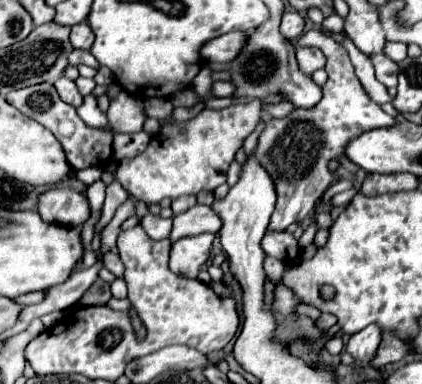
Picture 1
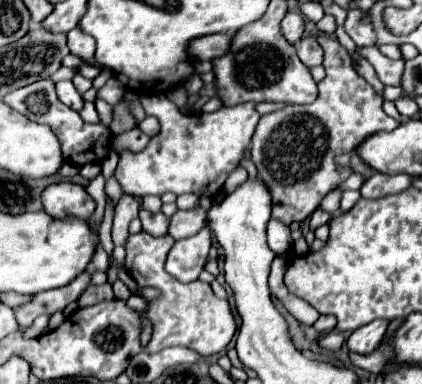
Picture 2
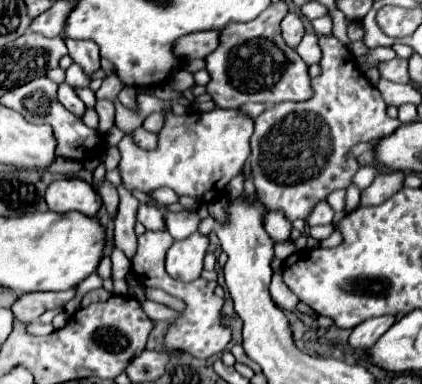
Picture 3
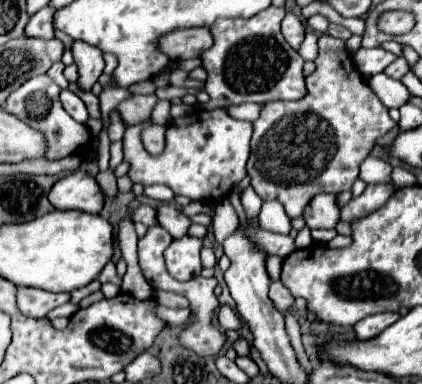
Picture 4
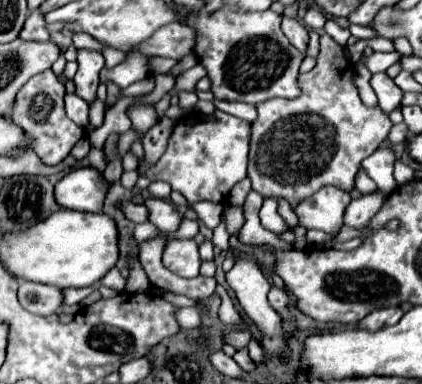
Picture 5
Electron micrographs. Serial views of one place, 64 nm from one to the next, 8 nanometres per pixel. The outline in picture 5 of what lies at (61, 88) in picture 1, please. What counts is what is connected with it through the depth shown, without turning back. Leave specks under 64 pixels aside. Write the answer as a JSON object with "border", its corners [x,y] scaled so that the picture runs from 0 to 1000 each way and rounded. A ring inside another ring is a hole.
{"border":[[[156,245],[156,302],[185,323],[190,333],[209,328],[209,271],[199,271],[199,260],[190,260],[190,250],[180,245]]]}

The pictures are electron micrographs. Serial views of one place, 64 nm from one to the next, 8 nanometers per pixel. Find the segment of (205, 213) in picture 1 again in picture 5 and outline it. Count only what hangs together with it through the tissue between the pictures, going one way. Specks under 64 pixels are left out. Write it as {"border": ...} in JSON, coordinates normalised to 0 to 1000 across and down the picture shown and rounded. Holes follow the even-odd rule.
{"border":[[[351,516],[341,526],[341,536],[351,542],[351,578],[365,583],[370,594],[379,594],[384,604],[412,604],[422,594],[427,563],[403,521]]]}

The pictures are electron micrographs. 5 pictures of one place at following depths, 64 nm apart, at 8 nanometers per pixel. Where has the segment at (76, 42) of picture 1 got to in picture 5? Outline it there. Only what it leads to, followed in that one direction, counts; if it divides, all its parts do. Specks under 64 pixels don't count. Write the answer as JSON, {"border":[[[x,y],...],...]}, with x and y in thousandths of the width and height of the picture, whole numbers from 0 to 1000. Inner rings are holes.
{"border":[[[185,130],[185,188],[175,198],[180,245],[218,271],[227,260],[227,234],[237,219],[237,182],[246,177],[246,151],[232,135]]]}

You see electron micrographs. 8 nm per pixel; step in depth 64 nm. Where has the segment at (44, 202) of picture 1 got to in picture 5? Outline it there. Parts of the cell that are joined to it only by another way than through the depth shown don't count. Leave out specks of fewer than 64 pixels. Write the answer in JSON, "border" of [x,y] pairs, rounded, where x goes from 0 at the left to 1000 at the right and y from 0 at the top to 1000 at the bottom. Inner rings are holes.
{"border":[[[185,438],[133,479],[133,526],[147,542],[237,552],[261,484],[265,479],[227,438]]]}

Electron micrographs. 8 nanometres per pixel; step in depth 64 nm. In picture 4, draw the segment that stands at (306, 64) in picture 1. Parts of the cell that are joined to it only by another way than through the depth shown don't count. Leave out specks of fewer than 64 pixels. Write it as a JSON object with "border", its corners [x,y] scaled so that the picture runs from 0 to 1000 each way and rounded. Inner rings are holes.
{"border":[[[727,83],[706,135],[720,156],[744,156],[754,146],[754,94],[744,83]]]}

